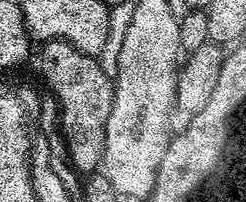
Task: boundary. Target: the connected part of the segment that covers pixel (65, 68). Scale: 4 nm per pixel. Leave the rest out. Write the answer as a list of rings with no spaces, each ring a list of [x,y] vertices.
[[[50,39],[41,47],[40,75],[60,104],[60,129],[69,157],[80,173],[97,170],[104,161],[106,125],[114,105],[113,76],[104,72],[97,56],[74,49],[65,39]]]

